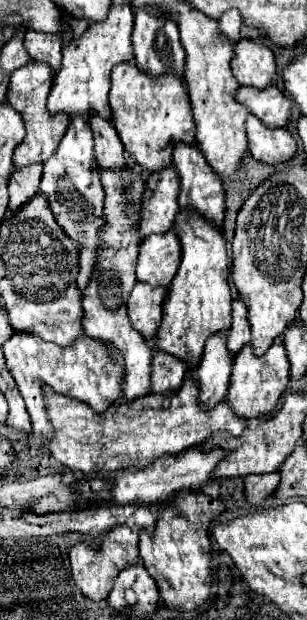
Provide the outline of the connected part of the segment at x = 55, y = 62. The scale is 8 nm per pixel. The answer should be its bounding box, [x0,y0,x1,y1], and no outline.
[25,30,69,72]

